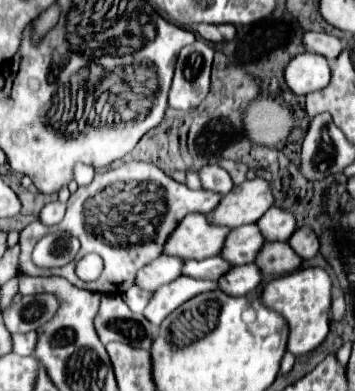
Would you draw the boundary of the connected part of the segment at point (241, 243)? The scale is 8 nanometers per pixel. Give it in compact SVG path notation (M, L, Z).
M246 224L230 232L230 236L226 238L222 256L226 256L226 260L230 260L232 266L250 264L256 260L264 242L266 238L262 236L260 228L256 224Z

